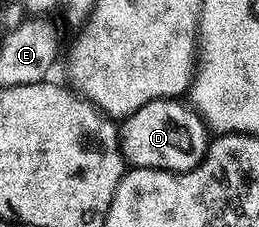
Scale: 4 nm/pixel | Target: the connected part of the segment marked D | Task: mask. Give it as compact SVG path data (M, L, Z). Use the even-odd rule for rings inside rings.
M157 98L121 119L122 157L131 167L171 170L174 174L182 174L202 162L208 145L208 127L201 116L183 102L173 98Z

